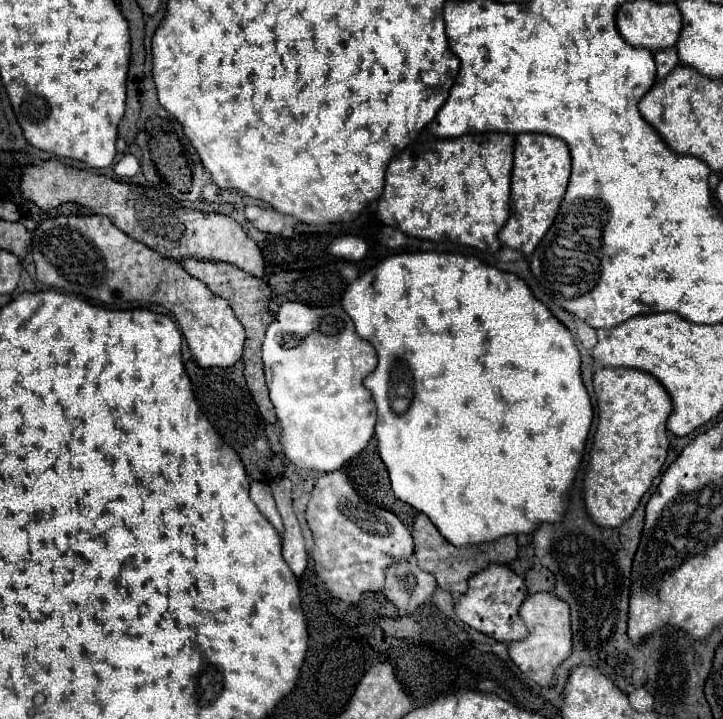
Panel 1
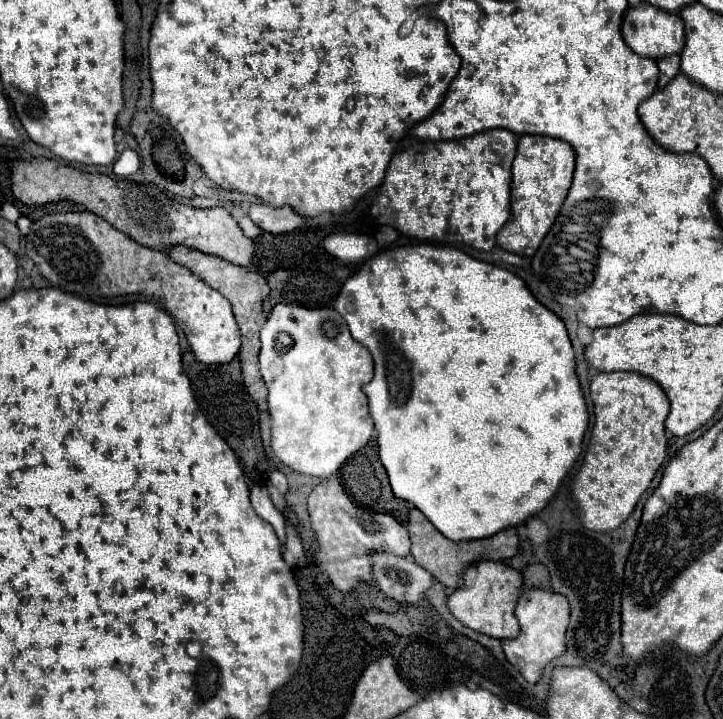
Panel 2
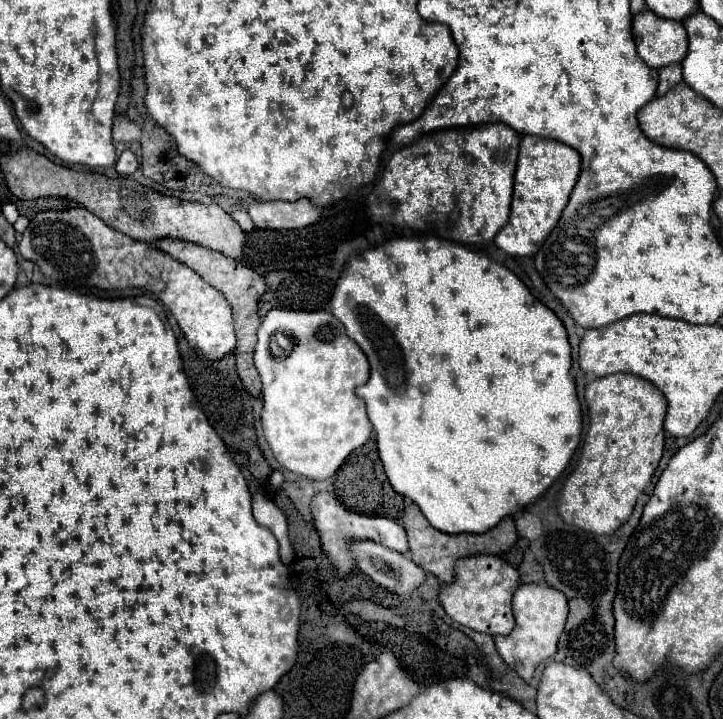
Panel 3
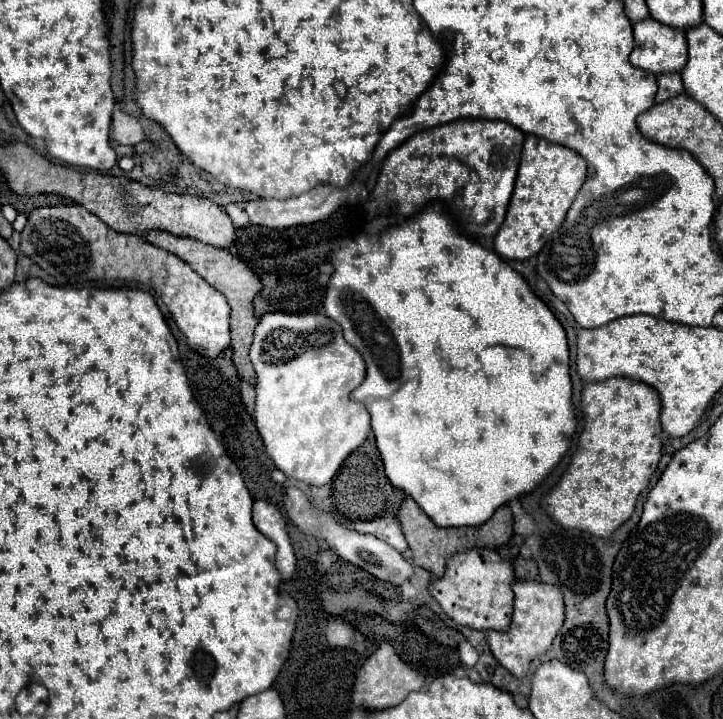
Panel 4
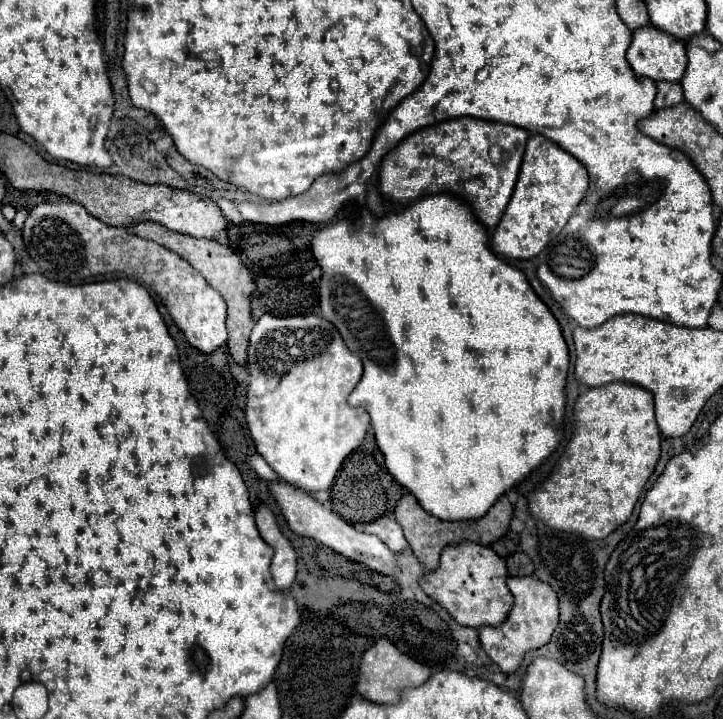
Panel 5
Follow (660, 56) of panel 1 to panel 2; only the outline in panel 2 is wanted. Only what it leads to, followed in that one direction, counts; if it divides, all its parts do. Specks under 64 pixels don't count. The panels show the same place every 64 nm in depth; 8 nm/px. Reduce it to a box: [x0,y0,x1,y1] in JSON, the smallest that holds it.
[658,56,680,88]

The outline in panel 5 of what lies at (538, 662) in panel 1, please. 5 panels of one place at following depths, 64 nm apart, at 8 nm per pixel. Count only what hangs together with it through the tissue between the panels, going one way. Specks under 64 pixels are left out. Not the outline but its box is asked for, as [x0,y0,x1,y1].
[480,576,560,672]

